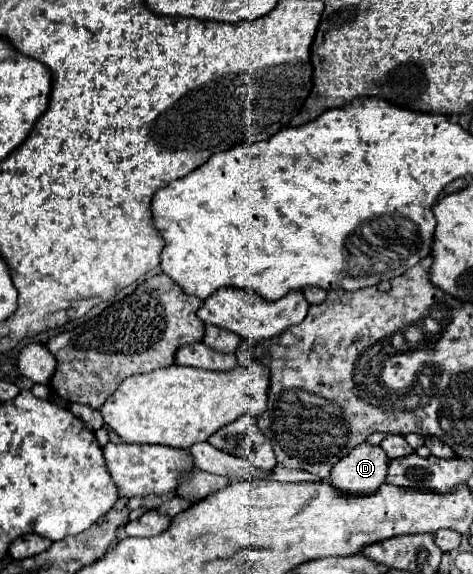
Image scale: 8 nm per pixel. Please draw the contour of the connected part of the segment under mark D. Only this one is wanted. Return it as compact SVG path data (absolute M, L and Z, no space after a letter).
M362 442L332 468L330 484L336 488L340 486L344 494L364 496L376 492L378 486L386 482L388 464L390 458L382 446Z

